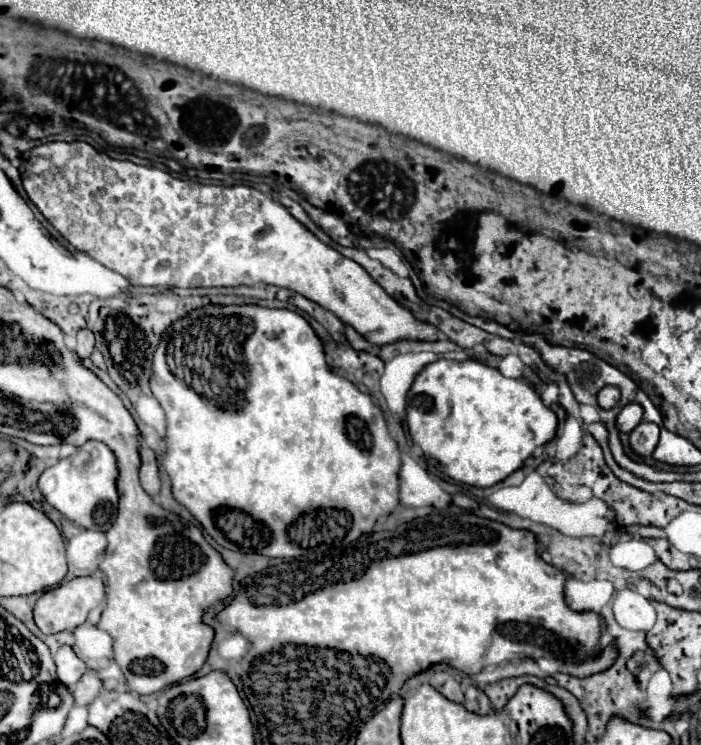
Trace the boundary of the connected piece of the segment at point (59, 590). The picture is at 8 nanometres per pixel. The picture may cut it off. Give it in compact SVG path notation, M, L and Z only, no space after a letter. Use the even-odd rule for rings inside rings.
M98 576L74 578L70 582L56 586L56 588L50 588L48 592L44 592L40 596L40 600L36 602L36 608L34 608L34 620L44 634L56 634L56 632L62 632L62 630L72 632L80 624L84 624L88 612L94 610L98 604L102 604L104 598L106 598L106 588L104 588L102 578L98 578Z

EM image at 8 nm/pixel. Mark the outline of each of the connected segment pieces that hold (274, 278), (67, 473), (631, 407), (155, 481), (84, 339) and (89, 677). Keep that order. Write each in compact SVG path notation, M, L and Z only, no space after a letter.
M46 142L20 156L20 176L28 198L44 218L80 252L128 278L134 286L254 286L258 282L290 288L352 324L372 344L394 340L436 340L432 324L416 320L396 304L354 260L320 242L276 200L250 186L202 186L178 180L164 170L114 160L88 142Z
M88 440L84 446L76 450L74 456L60 460L58 464L46 468L38 480L38 490L46 498L46 502L64 514L68 520L80 524L88 530L106 532L116 520L118 492L116 492L116 458L112 450L96 440Z
M636 402L624 406L624 408L620 410L620 414L618 414L618 420L616 420L618 430L630 434L630 432L632 432L632 430L642 422L642 412L644 412L642 406L636 404Z
M142 446L140 448L140 454L142 454L142 468L140 468L140 482L142 482L142 488L154 498L158 496L160 492L160 476L158 476L158 464L156 464L156 454Z
M84 328L84 330L78 332L76 340L78 340L78 344L76 344L78 356L80 356L80 358L88 358L88 356L92 354L92 350L94 350L94 334Z
M88 670L76 684L74 688L74 700L76 700L76 706L86 706L90 704L100 692L102 692L102 680L98 678L98 674L94 670Z

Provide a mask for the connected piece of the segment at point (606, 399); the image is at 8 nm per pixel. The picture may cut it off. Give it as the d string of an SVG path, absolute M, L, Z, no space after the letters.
M606 386L606 388L602 388L598 392L598 404L600 404L600 408L606 408L606 410L614 408L618 404L618 400L620 400L620 390L616 386Z

